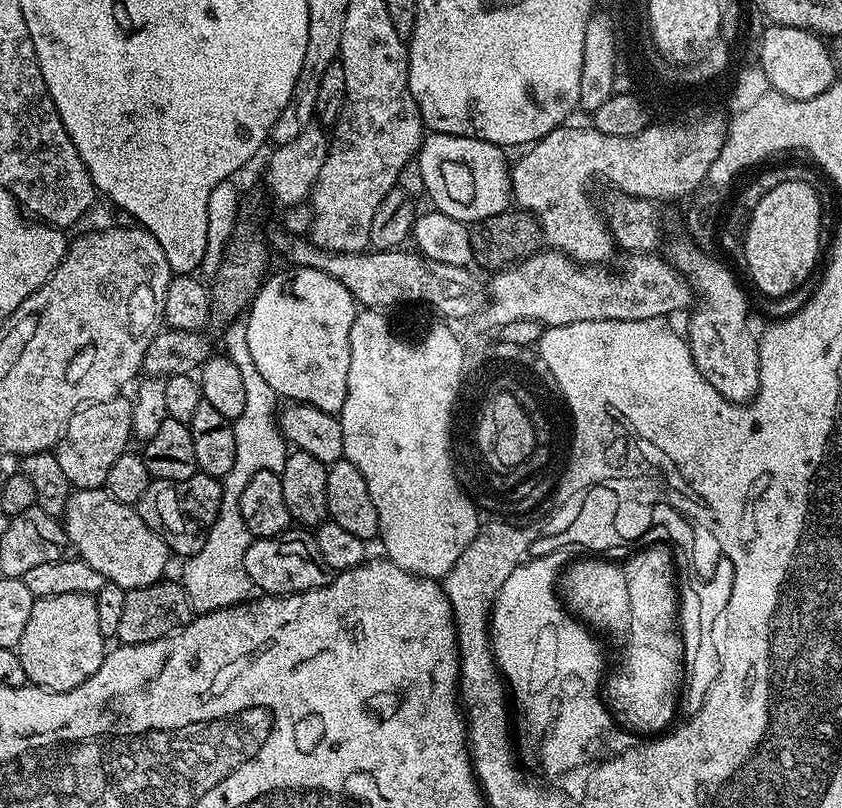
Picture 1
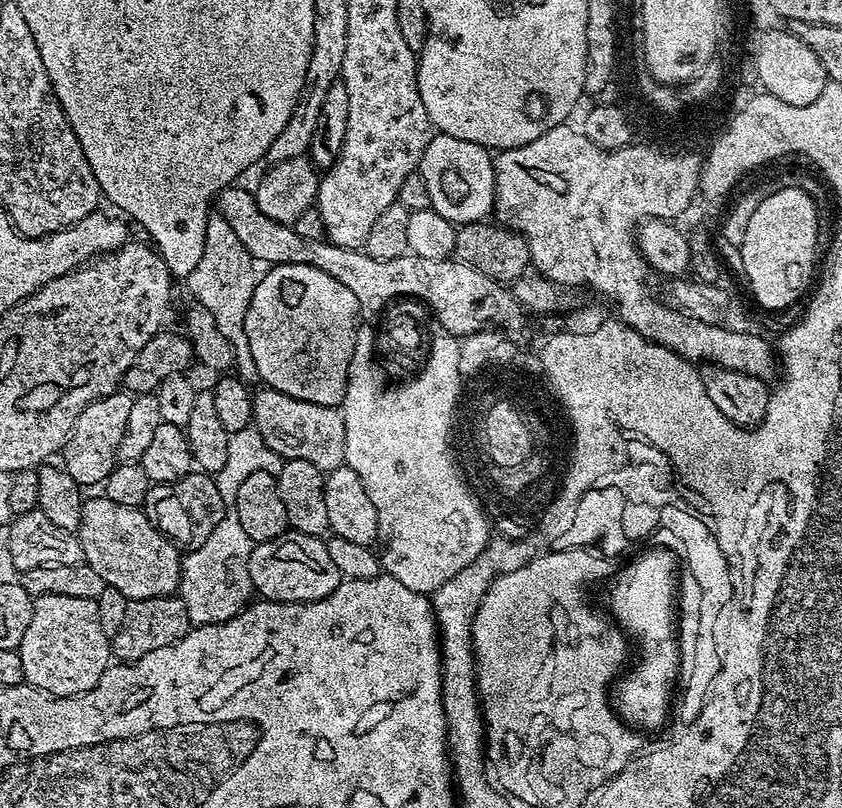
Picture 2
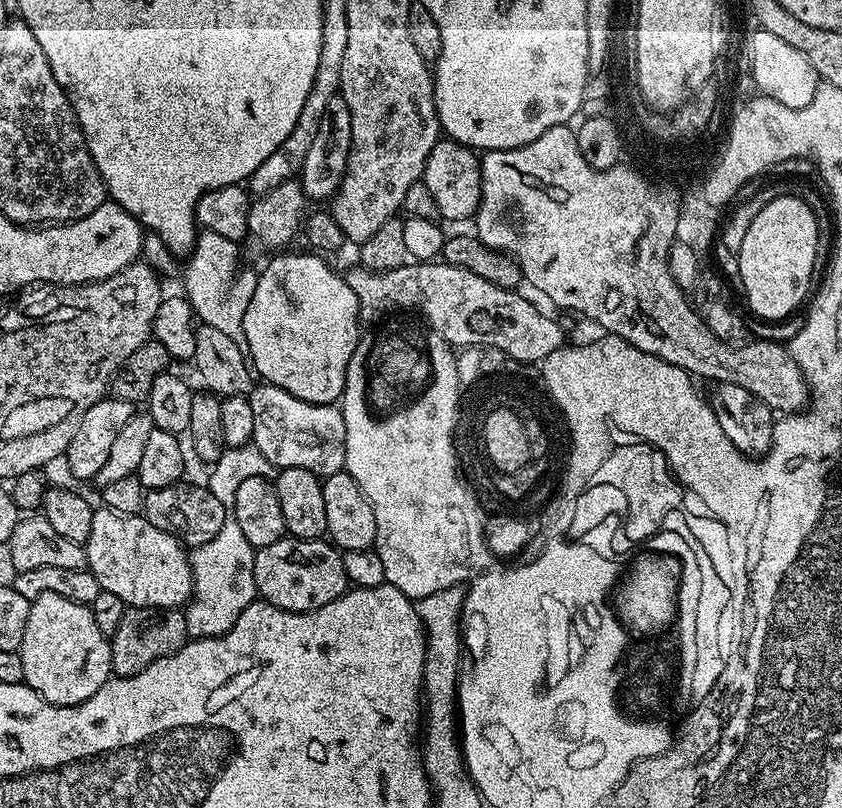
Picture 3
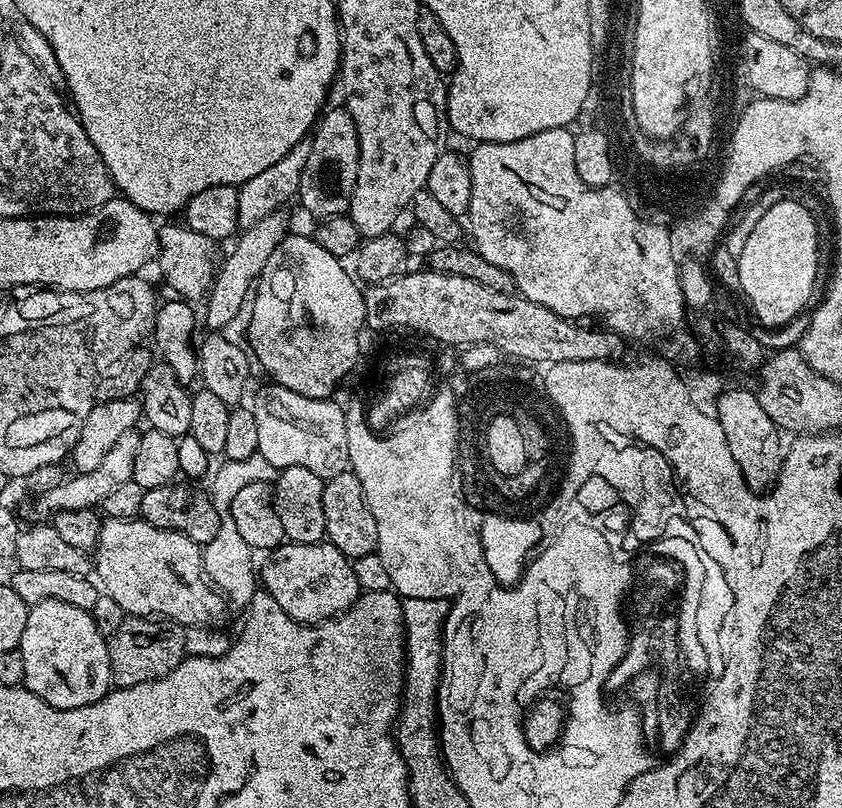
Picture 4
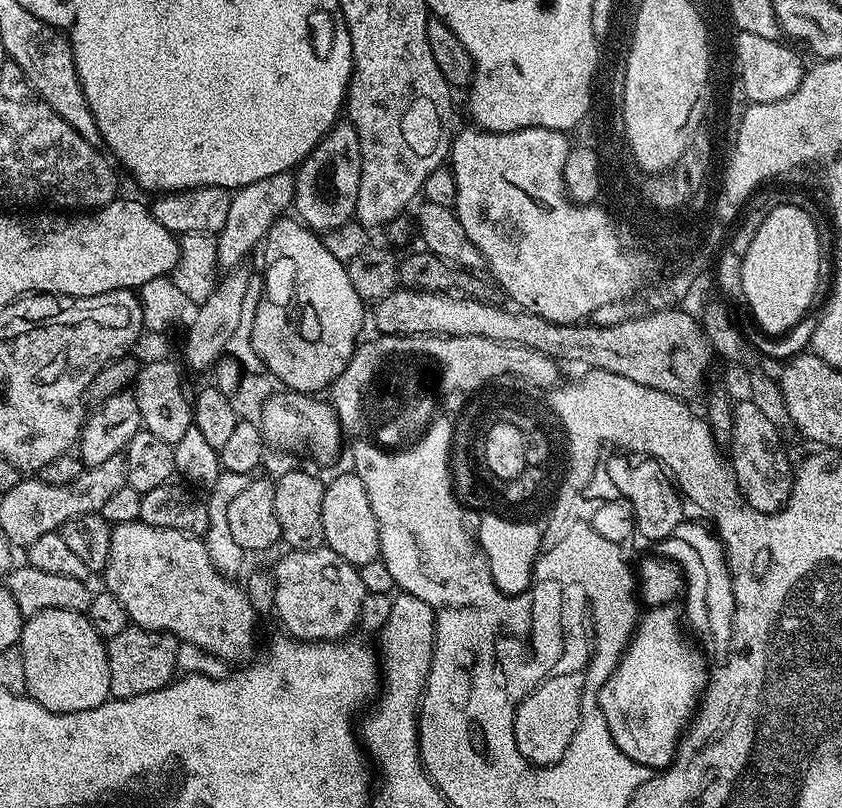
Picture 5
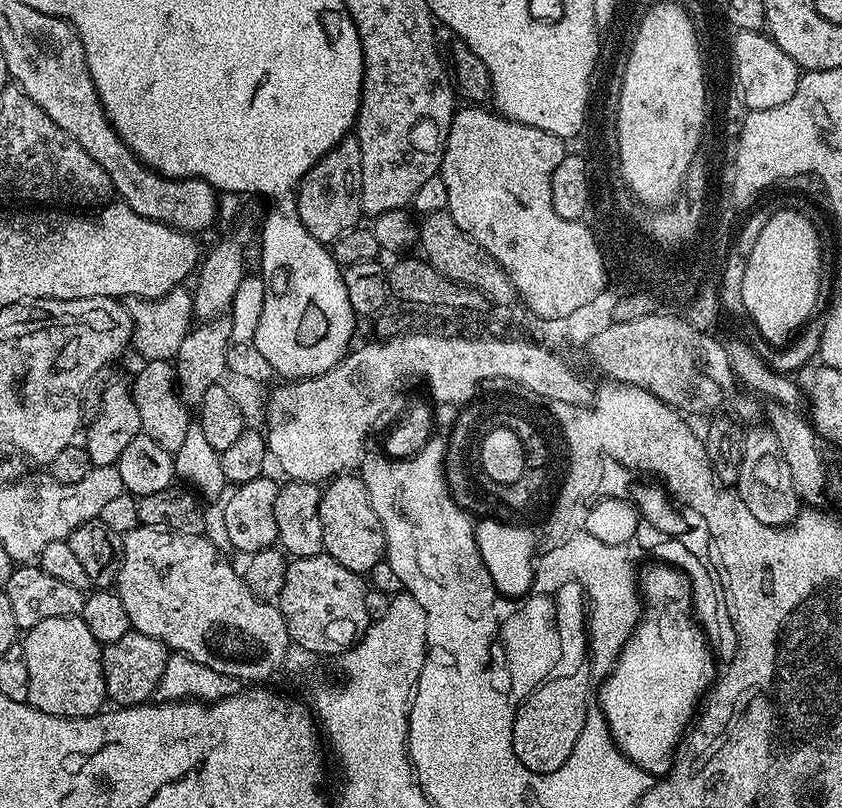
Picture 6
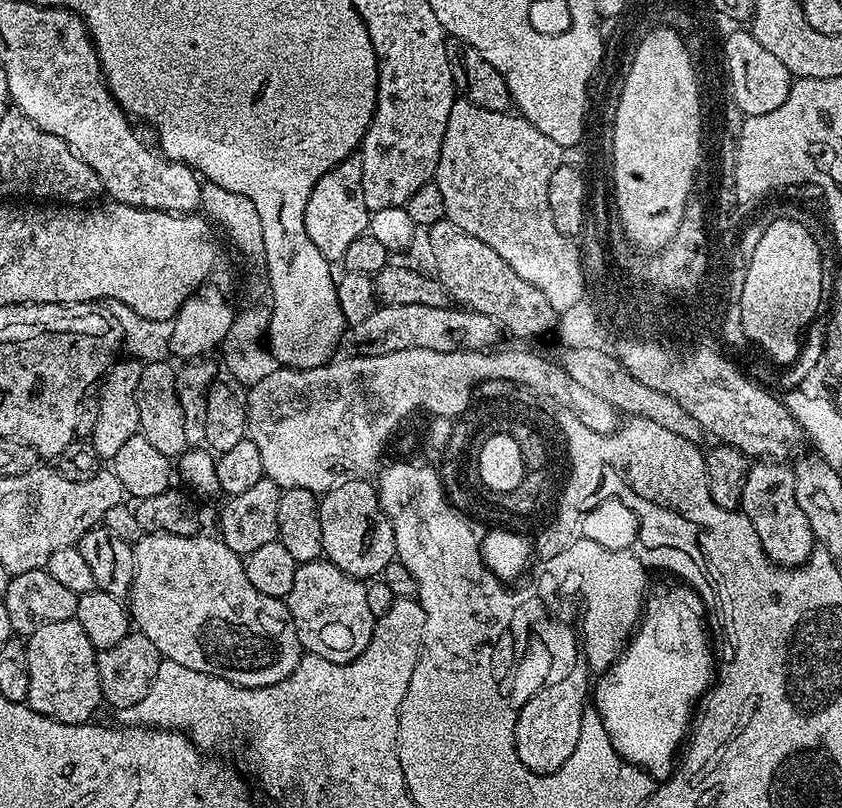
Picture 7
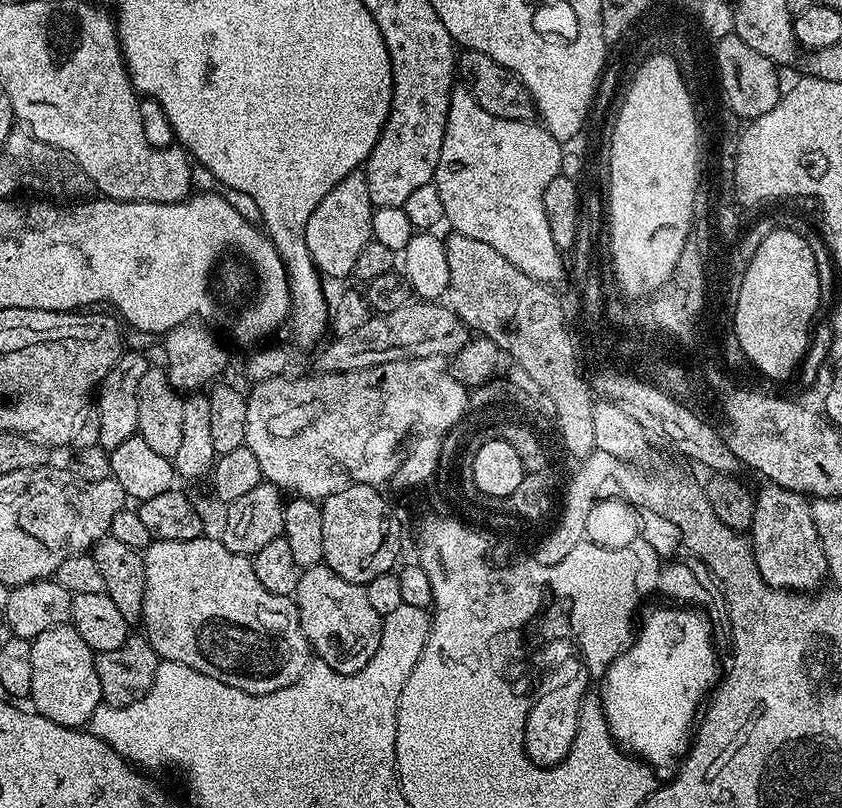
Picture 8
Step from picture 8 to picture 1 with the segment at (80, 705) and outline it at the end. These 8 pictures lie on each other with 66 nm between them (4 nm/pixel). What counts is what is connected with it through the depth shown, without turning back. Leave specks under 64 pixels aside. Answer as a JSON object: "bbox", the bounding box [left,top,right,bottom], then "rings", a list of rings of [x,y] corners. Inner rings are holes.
{"bbox":[19,594,106,692],"rings":[[[58,594],[41,596],[30,610],[26,630],[19,646],[22,667],[26,669],[28,684],[48,688],[51,692],[74,690],[98,666],[102,666],[106,651],[106,638],[98,630],[98,606],[95,596],[86,594]]]}

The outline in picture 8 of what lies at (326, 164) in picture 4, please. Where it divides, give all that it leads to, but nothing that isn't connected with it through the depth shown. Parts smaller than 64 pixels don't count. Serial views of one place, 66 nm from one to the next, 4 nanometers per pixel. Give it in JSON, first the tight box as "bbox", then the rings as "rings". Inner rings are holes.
{"bbox":[304,170,373,277],"rings":[[[357,170],[346,174],[342,182],[338,182],[318,202],[314,214],[304,227],[306,246],[310,250],[310,258],[314,258],[316,268],[325,277],[348,276],[355,270],[355,263],[363,247],[372,240],[372,214],[373,206],[370,202],[370,190],[366,186],[363,171]]]}

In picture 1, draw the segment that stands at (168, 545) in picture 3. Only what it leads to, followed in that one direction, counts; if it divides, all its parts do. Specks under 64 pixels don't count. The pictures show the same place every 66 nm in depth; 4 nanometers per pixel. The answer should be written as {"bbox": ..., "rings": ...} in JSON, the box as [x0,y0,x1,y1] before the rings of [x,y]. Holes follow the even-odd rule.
{"bbox":[62,488,170,590],"rings":[[[103,488],[75,489],[69,495],[64,507],[62,523],[64,532],[68,536],[68,543],[74,549],[75,555],[90,566],[94,566],[94,570],[98,570],[98,574],[102,574],[102,578],[107,583],[117,584],[127,590],[150,586],[165,579],[167,572],[164,571],[168,568],[170,553],[168,547],[162,542],[162,538],[154,534],[154,530],[150,530],[146,522],[142,522],[139,511],[133,505],[123,504],[110,498],[110,494]]]}

